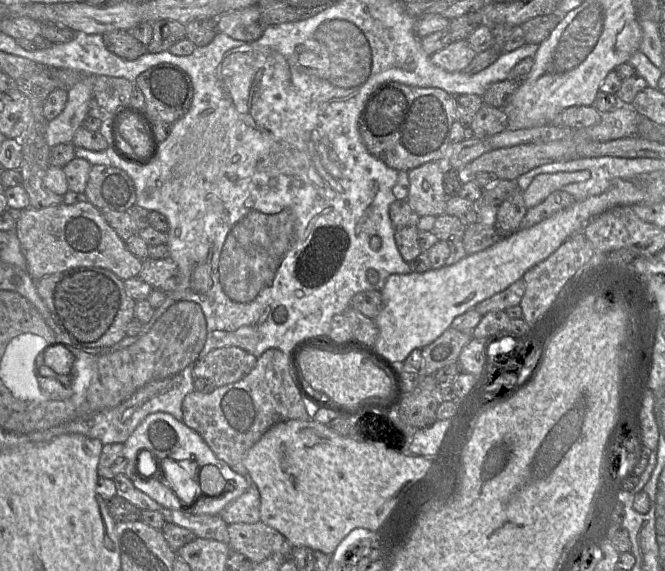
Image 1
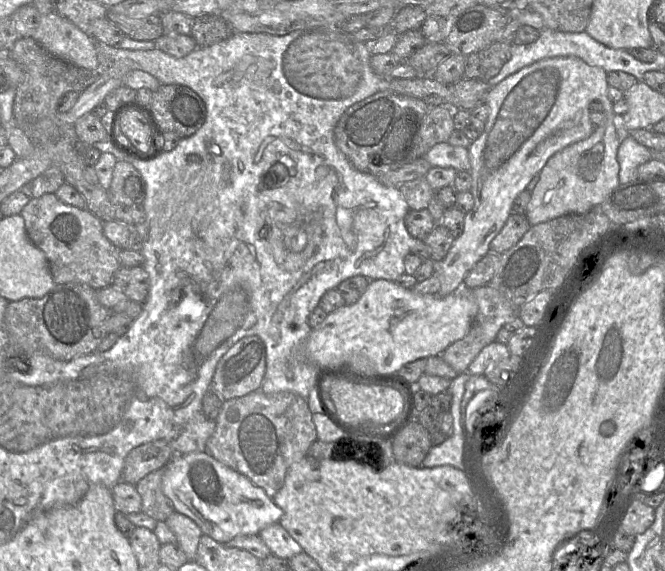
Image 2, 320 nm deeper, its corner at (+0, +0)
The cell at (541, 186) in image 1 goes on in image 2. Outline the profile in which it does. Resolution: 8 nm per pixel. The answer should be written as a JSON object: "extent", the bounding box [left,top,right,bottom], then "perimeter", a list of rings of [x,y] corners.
{"extent":[525,110,623,227],"perimeter":[[[603,110],[603,113],[605,115],[604,122],[599,127],[594,128],[588,138],[569,145],[555,153],[540,171],[539,181],[531,192],[531,199],[525,211],[525,216],[530,227],[565,215],[585,214],[593,207],[600,205],[619,185],[617,152],[623,138],[620,126],[620,119],[622,117],[616,115],[610,116],[609,112],[605,112],[605,110]]]}

